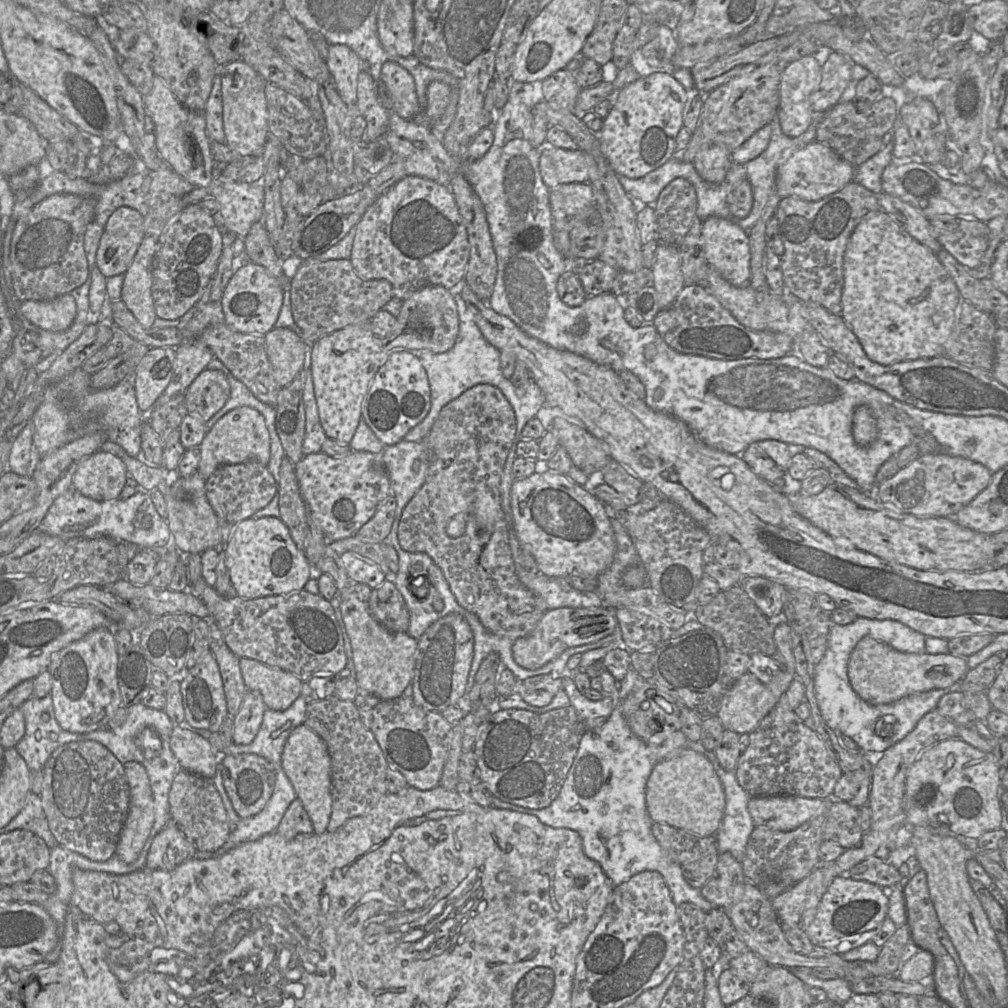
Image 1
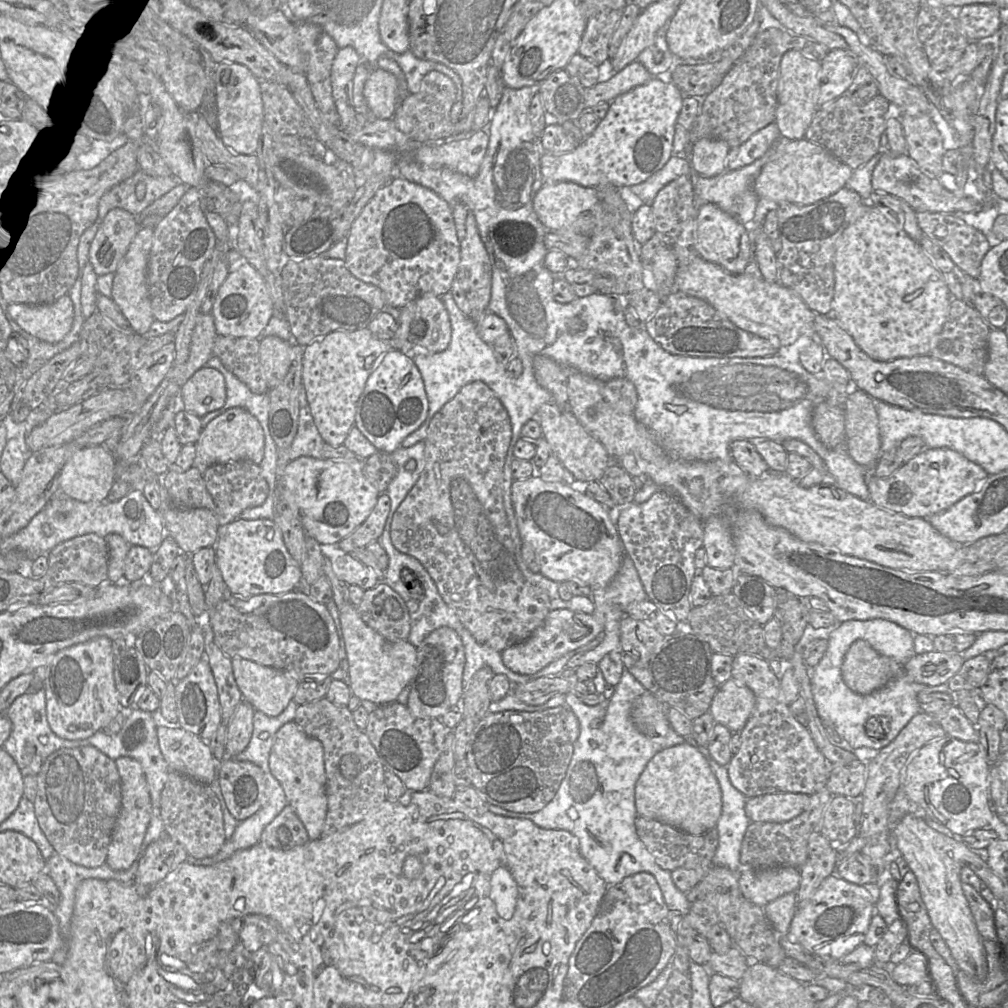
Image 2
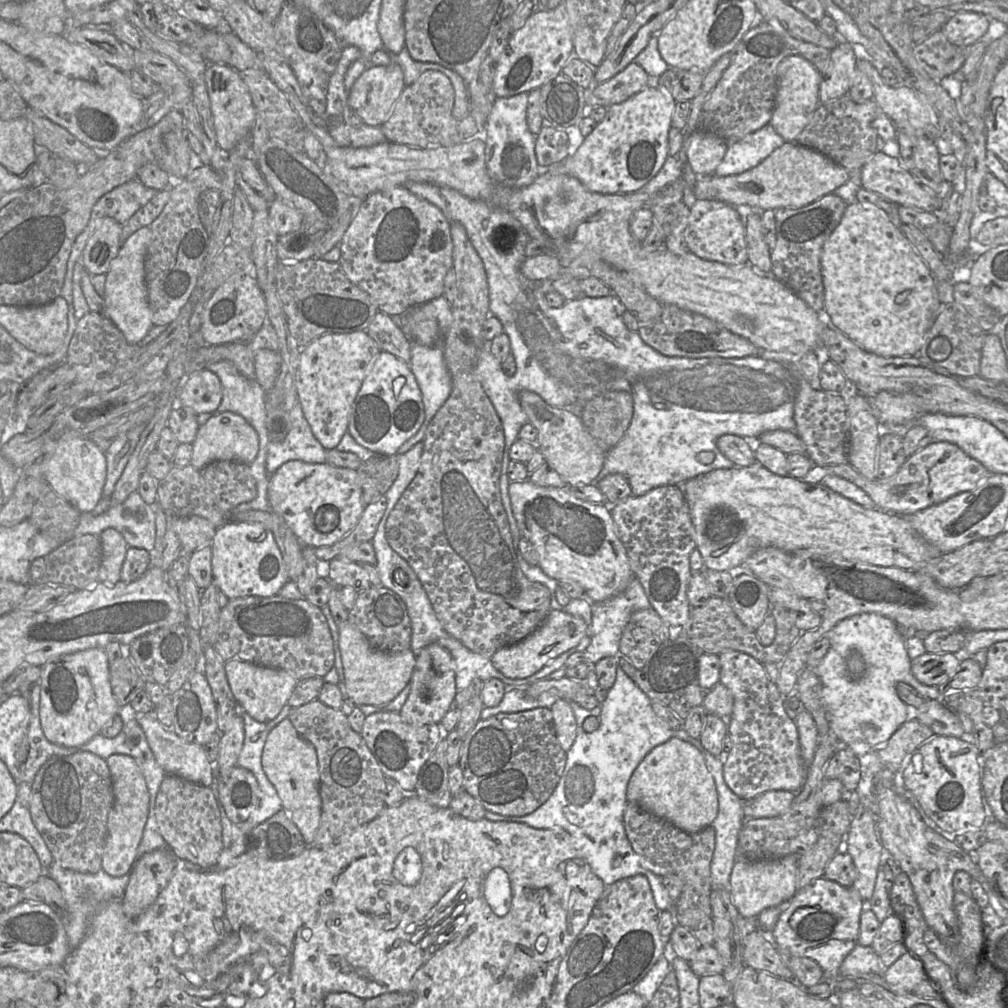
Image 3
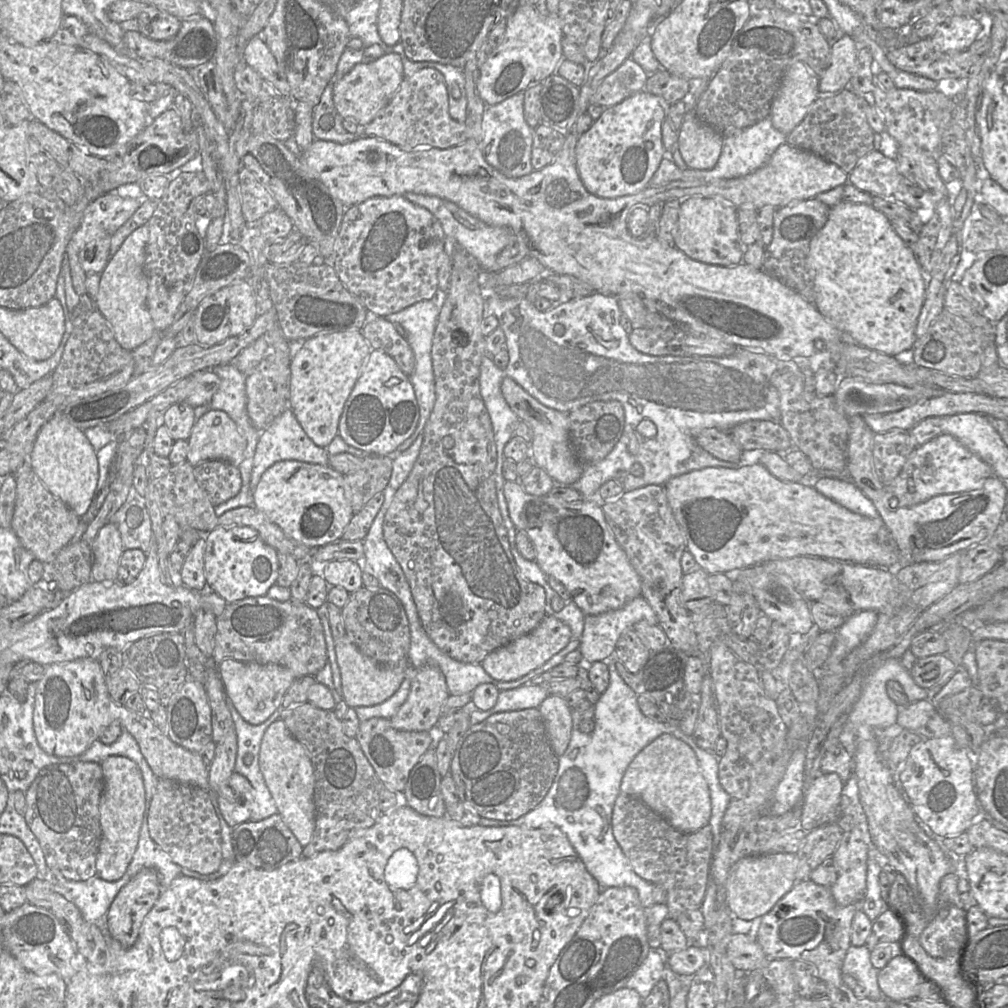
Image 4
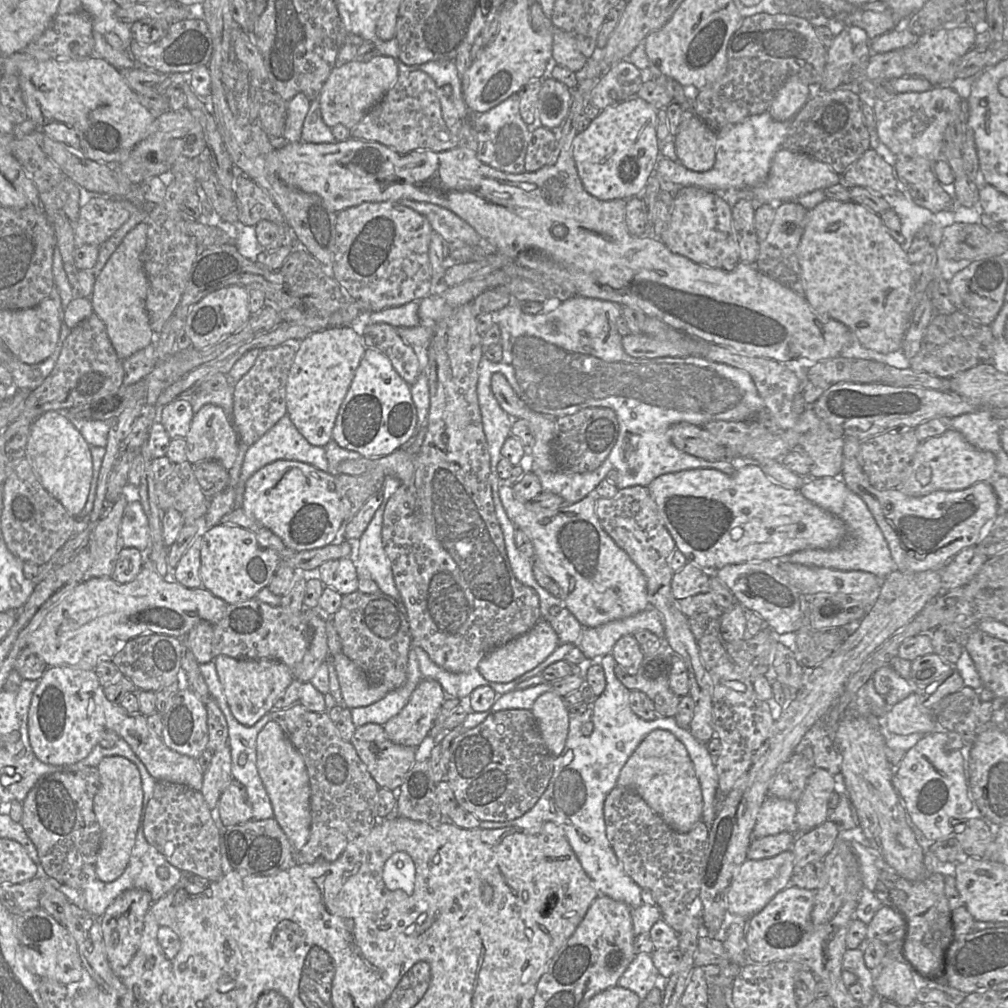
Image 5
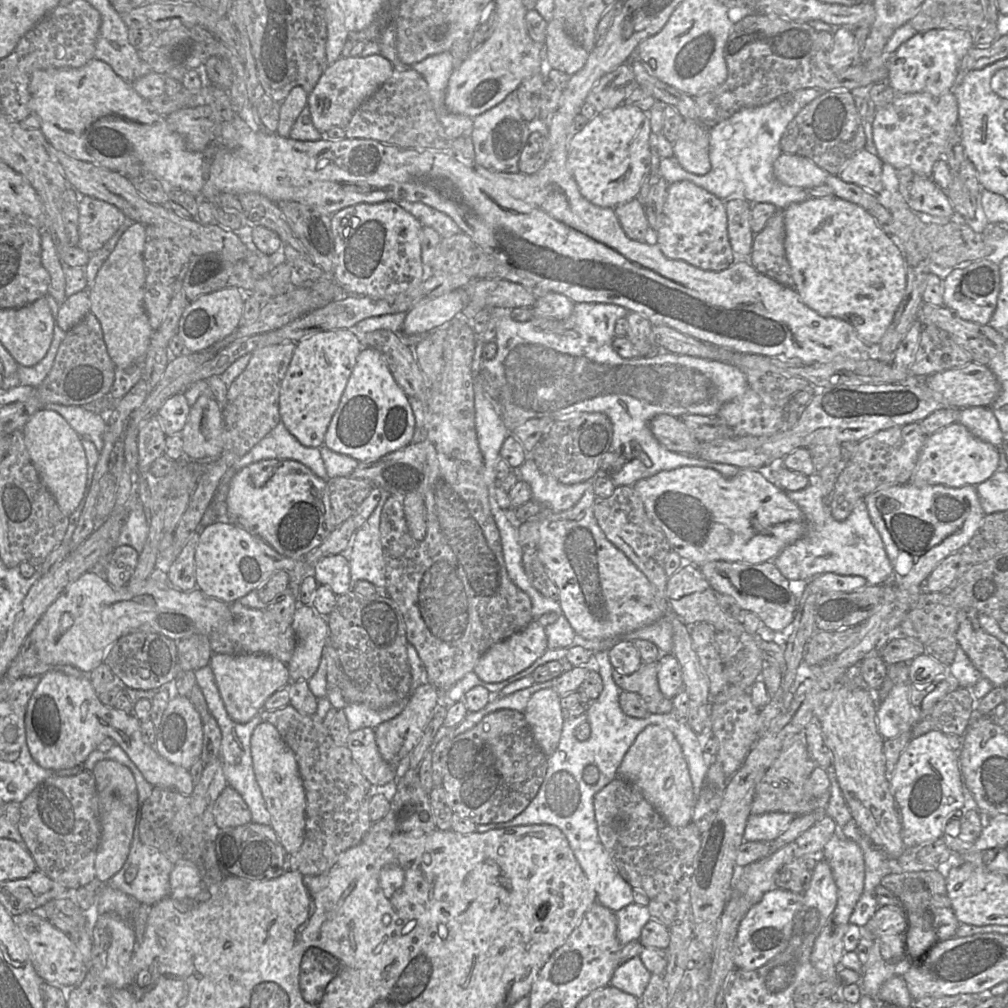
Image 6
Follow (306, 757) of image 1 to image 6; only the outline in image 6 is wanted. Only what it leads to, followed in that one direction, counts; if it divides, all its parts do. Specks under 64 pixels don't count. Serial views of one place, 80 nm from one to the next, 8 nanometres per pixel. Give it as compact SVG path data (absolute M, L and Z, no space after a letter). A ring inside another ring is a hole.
M266 721L255 727L250 747L255 777L271 815L270 826L290 855L297 852L304 842L306 821L306 796L295 754L277 728Z

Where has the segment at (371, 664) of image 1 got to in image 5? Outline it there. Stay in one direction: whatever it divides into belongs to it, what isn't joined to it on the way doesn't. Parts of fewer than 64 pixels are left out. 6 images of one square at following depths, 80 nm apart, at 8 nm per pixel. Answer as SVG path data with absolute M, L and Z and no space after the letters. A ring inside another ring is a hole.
M342 652L331 658L335 666L340 684L341 694L347 708L365 707L371 705L386 696L389 689L385 685L373 685L369 682L365 673Z

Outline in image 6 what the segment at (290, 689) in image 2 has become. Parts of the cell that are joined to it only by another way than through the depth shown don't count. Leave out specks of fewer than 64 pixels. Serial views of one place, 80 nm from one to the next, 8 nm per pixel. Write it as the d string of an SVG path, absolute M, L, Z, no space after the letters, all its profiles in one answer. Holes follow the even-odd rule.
M213 653L209 665L225 708L231 719L237 723L249 722L264 709L264 703L270 695L291 681L287 665L265 654Z

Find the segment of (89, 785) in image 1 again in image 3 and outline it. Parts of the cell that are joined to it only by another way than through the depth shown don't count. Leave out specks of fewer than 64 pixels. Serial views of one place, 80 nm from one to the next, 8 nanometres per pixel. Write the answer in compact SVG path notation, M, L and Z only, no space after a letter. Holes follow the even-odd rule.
M86 751L52 756L37 772L31 787L29 811L32 821L61 867L79 873L94 874L101 868L107 837L107 820L114 804L111 774L105 759Z

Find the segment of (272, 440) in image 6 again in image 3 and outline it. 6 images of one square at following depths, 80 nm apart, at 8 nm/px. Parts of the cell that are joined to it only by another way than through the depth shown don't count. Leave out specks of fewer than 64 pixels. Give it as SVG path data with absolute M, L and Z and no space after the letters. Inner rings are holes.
M300 403L290 411L291 430L281 442L270 441L267 448L266 472L272 475L287 461L326 463L327 450L314 436Z

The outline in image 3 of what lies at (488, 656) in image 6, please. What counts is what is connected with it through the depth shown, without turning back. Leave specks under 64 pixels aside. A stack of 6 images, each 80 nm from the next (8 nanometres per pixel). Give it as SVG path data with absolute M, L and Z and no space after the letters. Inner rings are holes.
M550 610L543 623L522 641L498 650L491 662L496 670L511 679L525 679L540 671L548 662L576 647L589 635L589 625L581 617Z

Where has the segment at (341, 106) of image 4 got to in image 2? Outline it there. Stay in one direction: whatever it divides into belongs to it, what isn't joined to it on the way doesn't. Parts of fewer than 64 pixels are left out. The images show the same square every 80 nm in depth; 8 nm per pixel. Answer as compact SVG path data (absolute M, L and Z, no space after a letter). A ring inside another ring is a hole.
M381 68L371 71L363 94L372 118L384 120L393 117L398 105L398 85L393 74Z

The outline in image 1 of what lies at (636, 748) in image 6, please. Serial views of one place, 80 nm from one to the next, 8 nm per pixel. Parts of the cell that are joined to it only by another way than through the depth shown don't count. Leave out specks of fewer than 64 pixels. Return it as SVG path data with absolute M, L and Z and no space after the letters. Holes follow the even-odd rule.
M685 748L654 766L646 783L646 808L653 823L666 824L700 837L715 835L725 809L723 786L711 762L701 753Z

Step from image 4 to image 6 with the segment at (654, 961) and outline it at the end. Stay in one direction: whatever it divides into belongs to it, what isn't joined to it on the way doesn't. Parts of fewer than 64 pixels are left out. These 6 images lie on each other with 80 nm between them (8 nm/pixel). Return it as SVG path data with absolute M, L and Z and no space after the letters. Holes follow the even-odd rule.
M637 955L615 969L610 985L639 999L643 995L651 975L652 973Z

